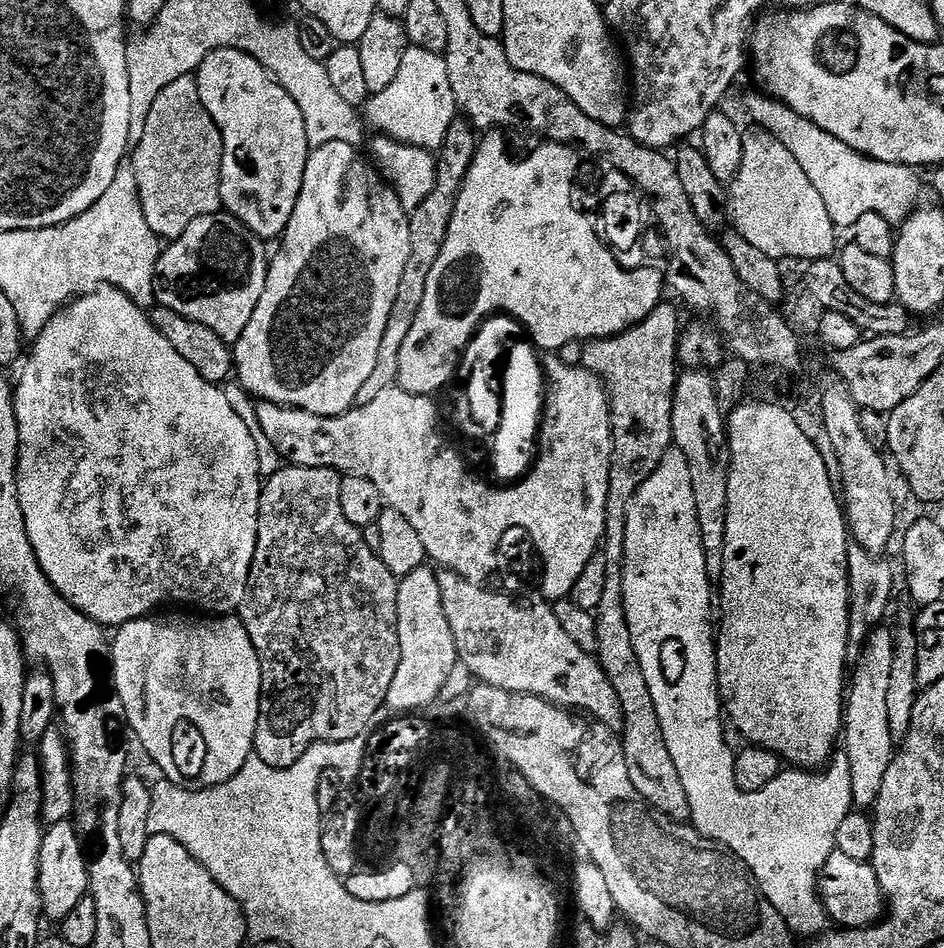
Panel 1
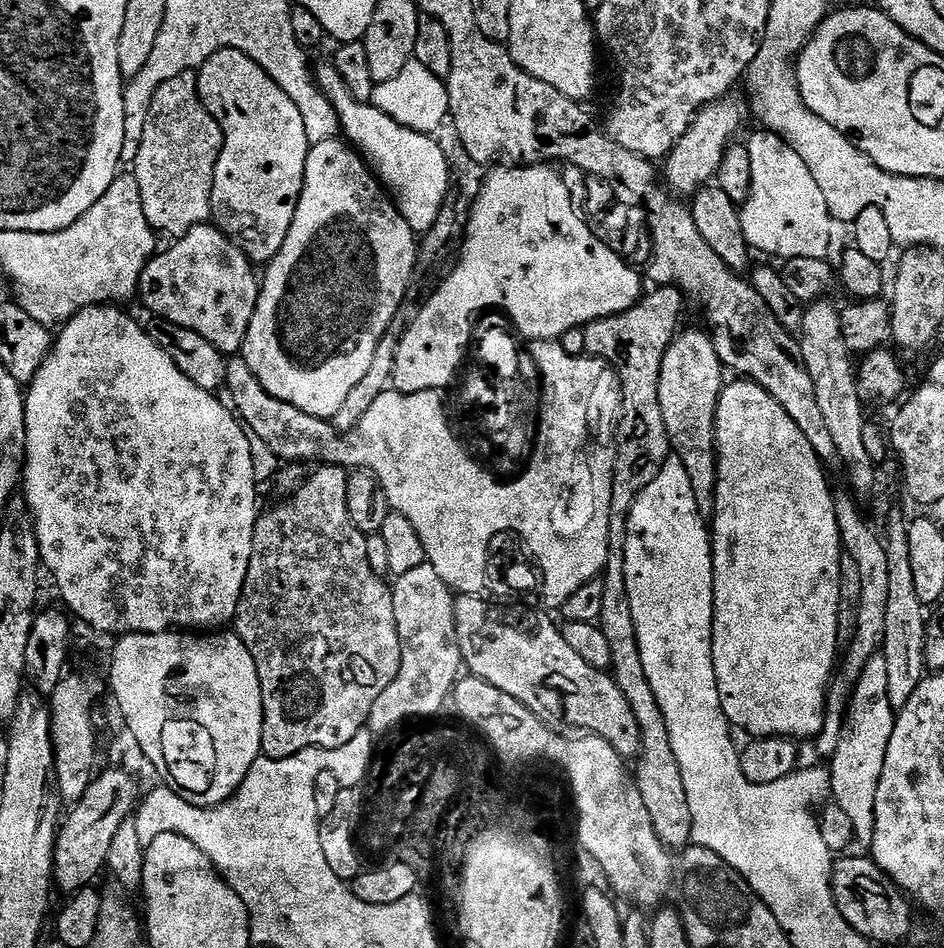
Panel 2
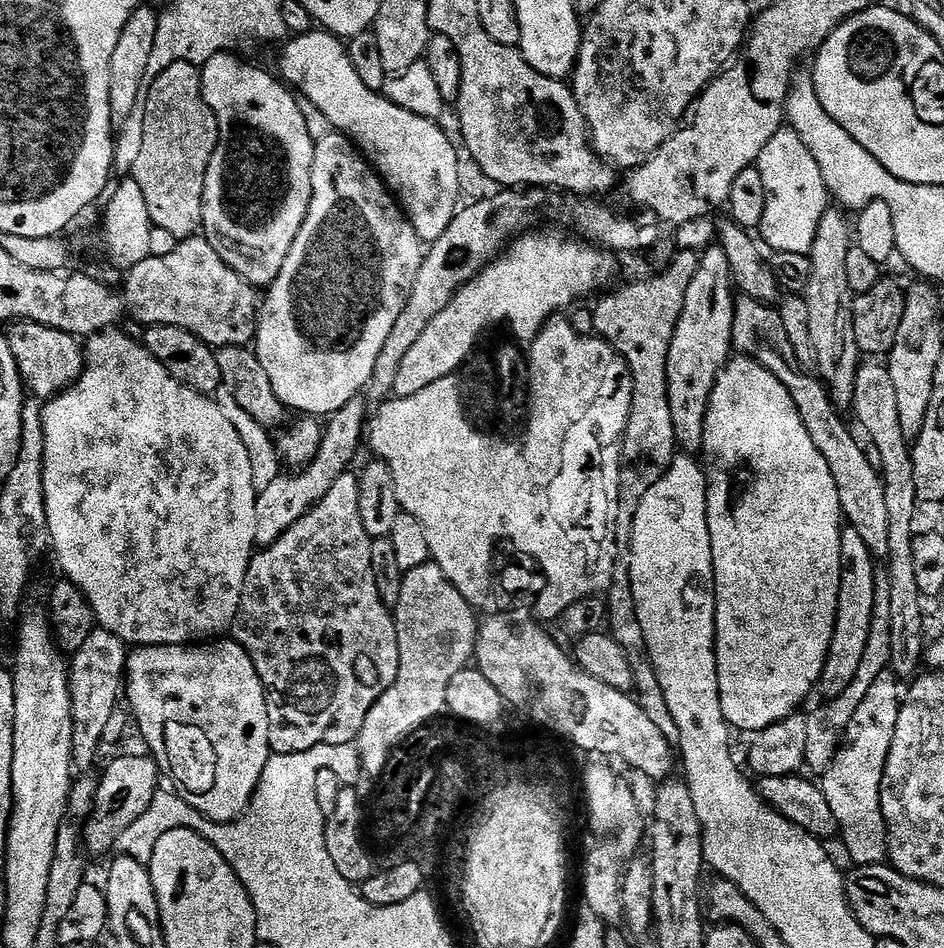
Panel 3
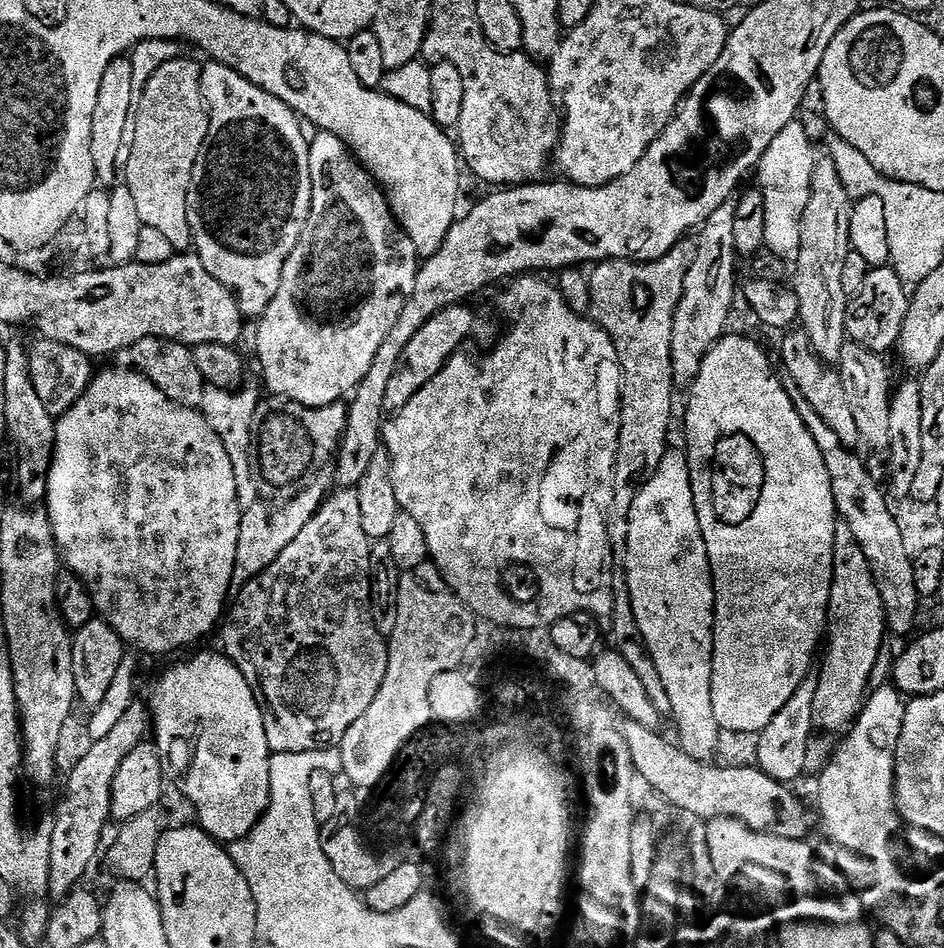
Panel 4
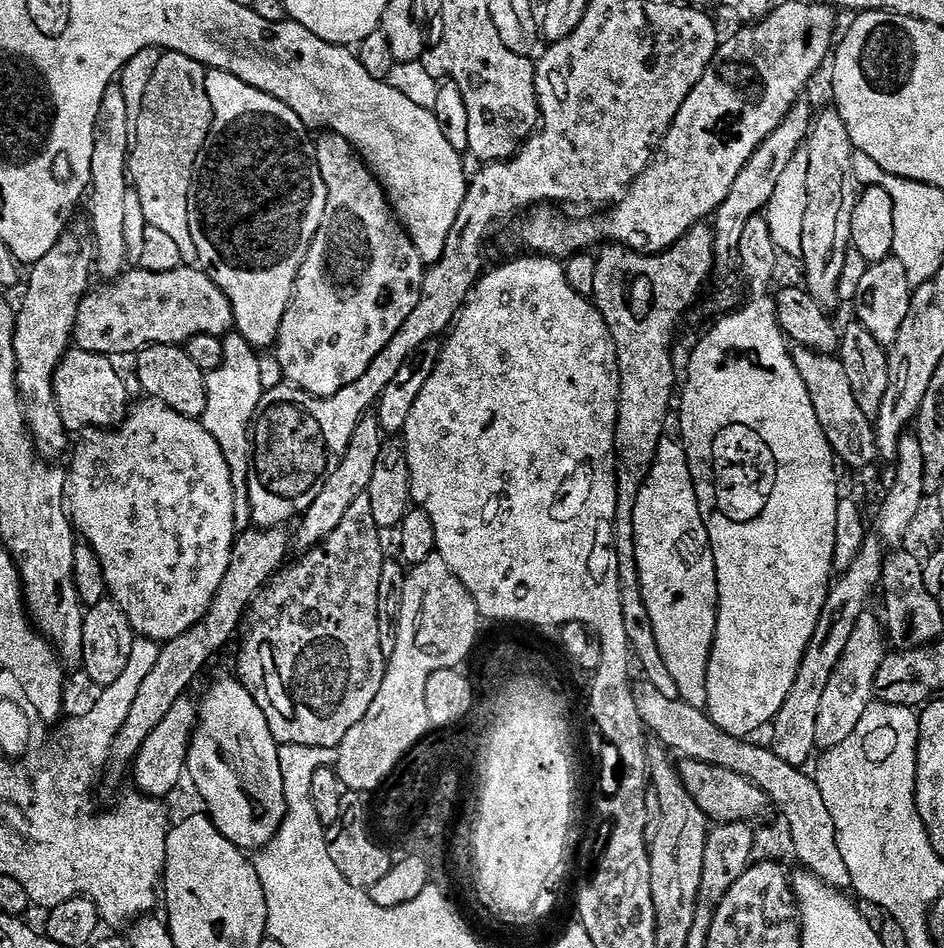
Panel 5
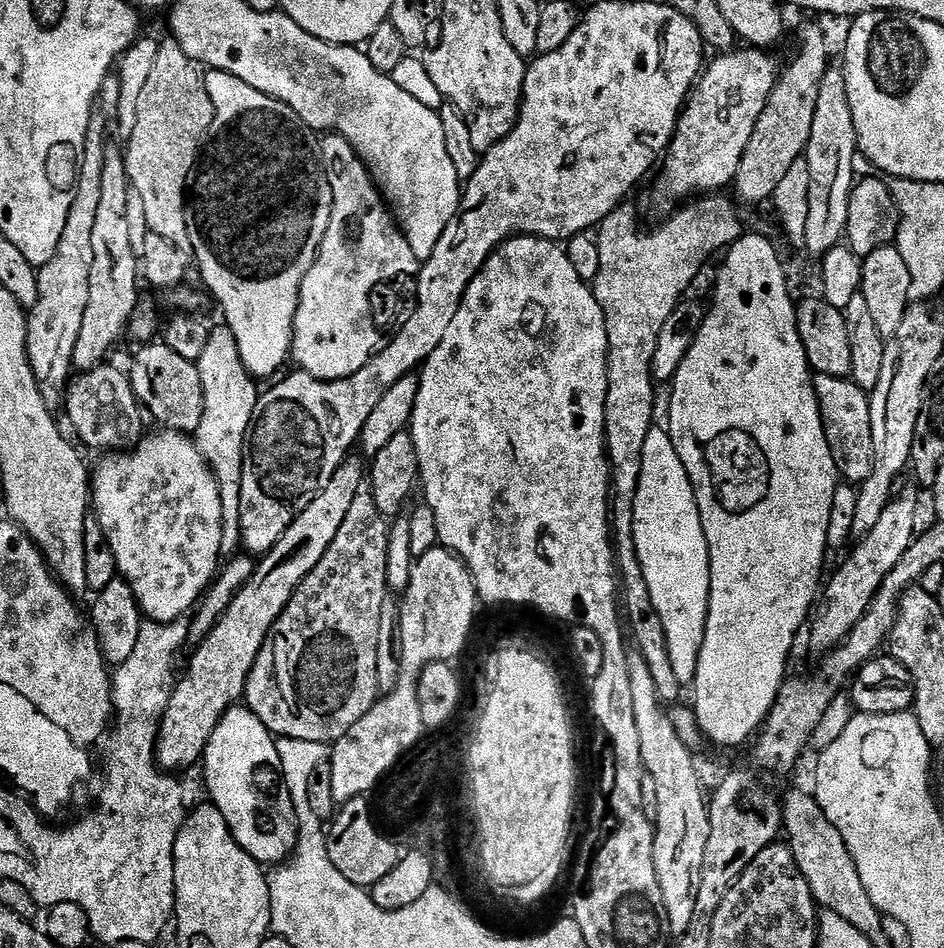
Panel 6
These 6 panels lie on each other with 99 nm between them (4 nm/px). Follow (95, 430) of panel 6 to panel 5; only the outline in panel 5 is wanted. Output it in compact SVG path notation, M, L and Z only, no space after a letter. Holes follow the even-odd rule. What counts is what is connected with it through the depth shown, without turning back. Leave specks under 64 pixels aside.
M75 346L69 347L54 374L54 398L58 404L58 414L62 414L62 422L68 427L69 433L76 434L83 428L87 430L112 430L124 420L130 407L128 388L115 368L113 357L103 356L101 352L87 352Z

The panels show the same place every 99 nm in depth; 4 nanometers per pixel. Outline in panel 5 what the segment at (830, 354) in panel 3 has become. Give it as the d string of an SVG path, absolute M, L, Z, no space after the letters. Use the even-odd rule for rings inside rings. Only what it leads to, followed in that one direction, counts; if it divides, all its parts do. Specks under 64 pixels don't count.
M828 106L825 112L817 111L812 122L812 131L808 133L806 149L809 152L809 170L807 171L806 191L809 195L806 218L803 219L802 252L799 259L804 262L803 283L808 293L826 310L832 310L835 304L841 303L838 294L838 278L842 278L842 265L846 262L846 254L852 242L850 222L854 218L854 206L858 195L858 185L852 161L853 147L850 130L846 130L846 122L842 122L840 113L835 107Z

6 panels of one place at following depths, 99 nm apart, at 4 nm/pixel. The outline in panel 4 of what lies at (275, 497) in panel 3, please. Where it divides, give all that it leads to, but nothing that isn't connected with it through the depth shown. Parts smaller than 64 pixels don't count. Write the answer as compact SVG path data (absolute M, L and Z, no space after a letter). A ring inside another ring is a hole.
M325 470L292 494L297 496L290 497L285 504L252 504L249 508L247 505L240 517L238 554L232 575L233 581L243 586L250 583L258 574L262 574L262 570L266 570L266 566L270 566L270 562L274 562L274 558L278 558L278 554L282 554L282 550L286 550L286 546L290 546L290 542L298 538L298 533L310 523L310 518L318 514L333 488L333 473Z

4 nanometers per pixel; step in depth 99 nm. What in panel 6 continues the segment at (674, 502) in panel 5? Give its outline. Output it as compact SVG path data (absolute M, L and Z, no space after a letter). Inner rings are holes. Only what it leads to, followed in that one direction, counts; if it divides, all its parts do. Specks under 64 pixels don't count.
M660 426L652 427L650 434L646 434L646 446L642 446L642 474L638 478L638 490L634 498L633 524L630 544L638 554L646 585L649 586L650 599L662 620L671 667L680 684L695 685L698 654L702 654L702 642L706 638L706 618L710 606L710 554L690 474L686 474L686 466L682 466L682 458L678 458L678 450L674 450L674 442L667 429Z

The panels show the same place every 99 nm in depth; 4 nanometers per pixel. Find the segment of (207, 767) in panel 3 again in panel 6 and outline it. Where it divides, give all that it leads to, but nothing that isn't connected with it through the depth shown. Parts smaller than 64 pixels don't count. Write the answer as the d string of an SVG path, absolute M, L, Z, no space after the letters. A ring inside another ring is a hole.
M233 706L228 713L214 726L214 734L210 734L210 742L204 751L202 769L204 768L204 784L208 787L207 799L215 804L216 809L226 818L226 826L230 826L230 834L261 866L279 866L291 857L296 848L296 811L290 798L290 790L284 781L282 758L278 758L277 737L246 706Z

